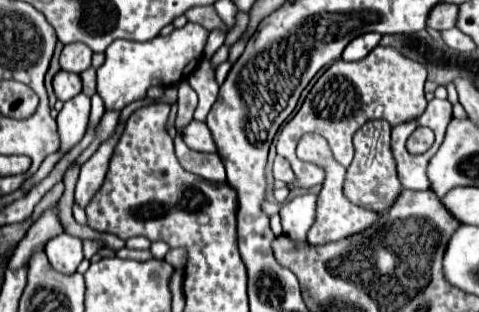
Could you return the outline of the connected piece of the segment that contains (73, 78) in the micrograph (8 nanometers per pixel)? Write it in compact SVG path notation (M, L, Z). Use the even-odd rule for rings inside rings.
M60 70L54 76L54 92L56 92L58 100L62 100L62 102L78 96L78 92L82 92L82 80L80 80L80 76L74 74L74 72Z

